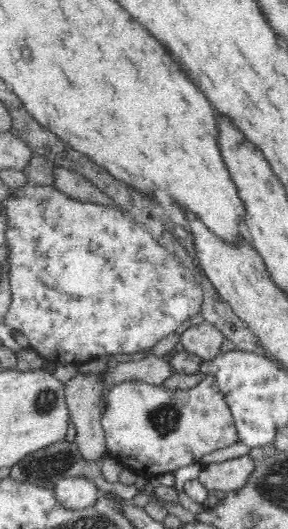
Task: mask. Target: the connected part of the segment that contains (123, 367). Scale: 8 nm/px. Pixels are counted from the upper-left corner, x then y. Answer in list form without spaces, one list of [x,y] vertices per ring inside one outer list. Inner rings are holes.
[[[145,353],[142,359],[137,359],[136,361],[129,361],[128,363],[122,362],[118,363],[114,368],[109,367],[109,372],[107,374],[101,374],[101,379],[105,385],[119,385],[128,381],[141,381],[147,384],[159,385],[167,377],[173,374],[173,369],[168,363],[166,357],[159,358],[152,353]]]

